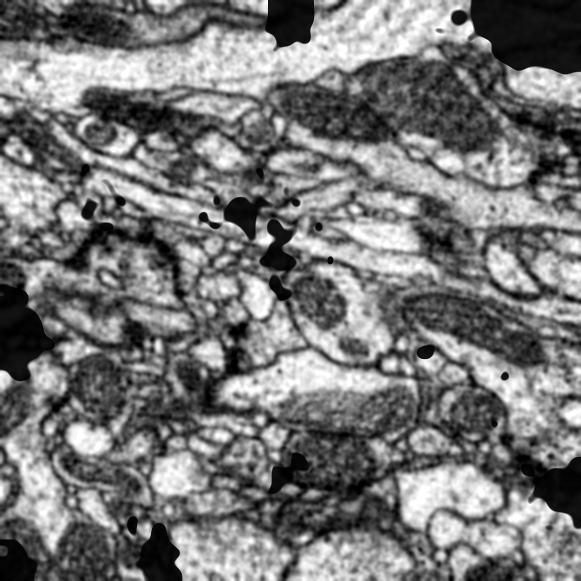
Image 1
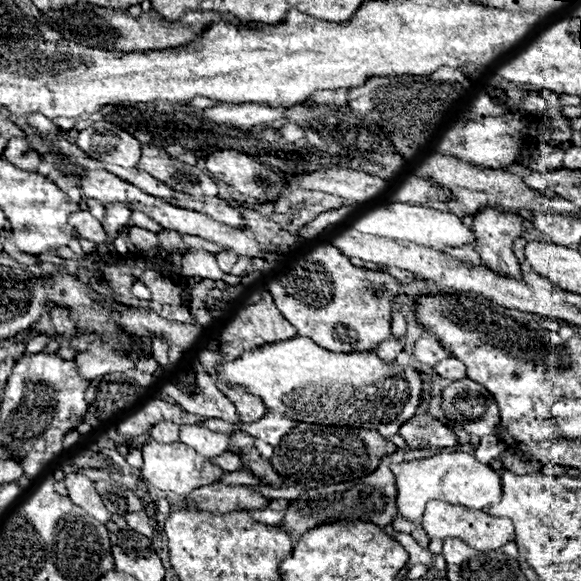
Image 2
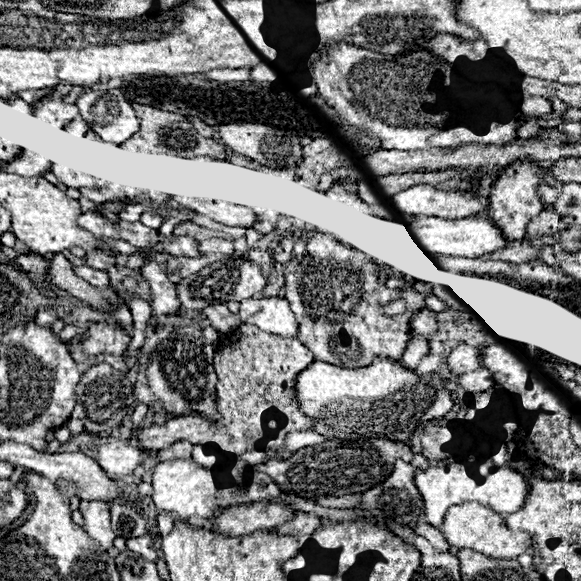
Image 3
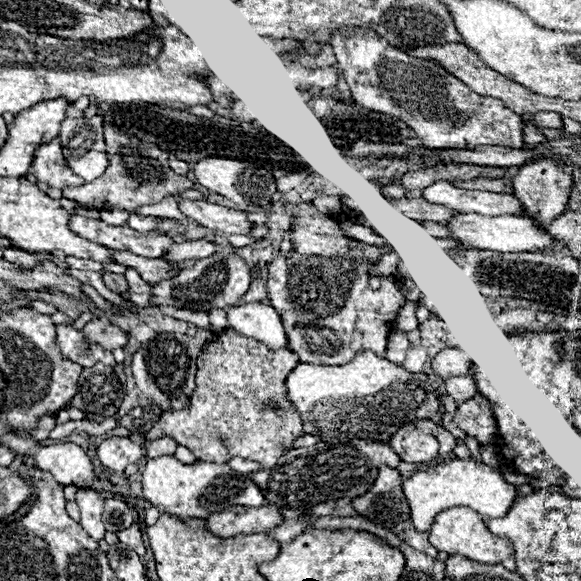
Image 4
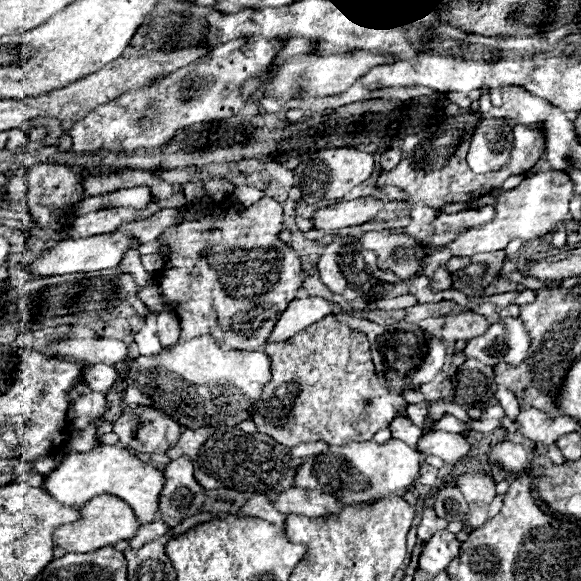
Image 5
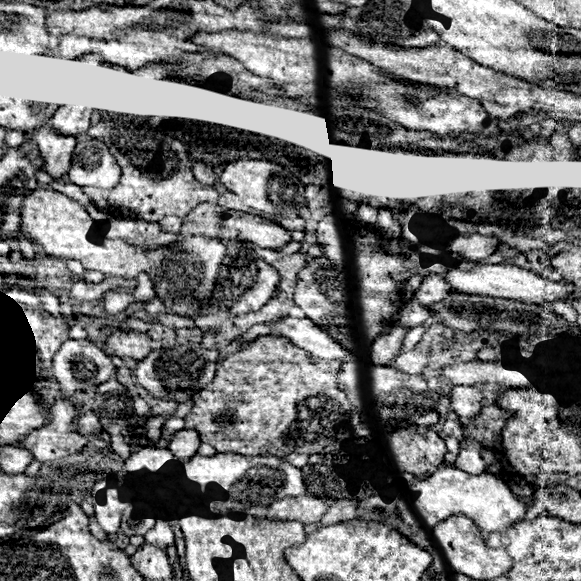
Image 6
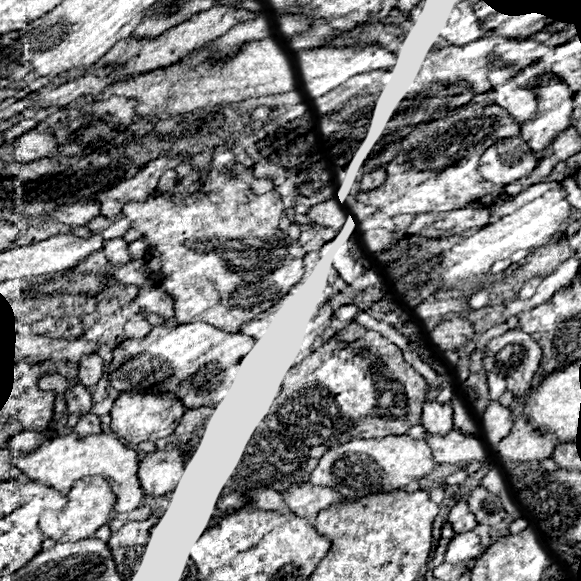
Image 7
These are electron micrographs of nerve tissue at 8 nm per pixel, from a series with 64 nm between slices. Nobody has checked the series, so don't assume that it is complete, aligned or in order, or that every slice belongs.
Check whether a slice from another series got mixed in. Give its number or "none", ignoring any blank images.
none

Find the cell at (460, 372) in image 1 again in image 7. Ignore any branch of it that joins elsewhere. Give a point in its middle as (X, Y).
(91, 368)

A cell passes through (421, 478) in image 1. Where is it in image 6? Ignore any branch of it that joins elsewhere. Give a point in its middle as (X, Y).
(487, 500)

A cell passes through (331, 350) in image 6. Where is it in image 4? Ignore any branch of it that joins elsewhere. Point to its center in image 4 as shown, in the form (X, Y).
(256, 320)

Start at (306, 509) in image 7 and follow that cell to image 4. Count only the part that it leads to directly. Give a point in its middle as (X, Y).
(233, 522)

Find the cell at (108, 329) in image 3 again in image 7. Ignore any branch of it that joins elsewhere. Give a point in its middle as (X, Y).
(453, 334)

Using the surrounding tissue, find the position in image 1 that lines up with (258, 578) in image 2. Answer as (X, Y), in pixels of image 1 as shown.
(261, 580)

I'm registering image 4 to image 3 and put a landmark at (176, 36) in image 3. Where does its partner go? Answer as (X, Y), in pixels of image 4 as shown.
(153, 67)

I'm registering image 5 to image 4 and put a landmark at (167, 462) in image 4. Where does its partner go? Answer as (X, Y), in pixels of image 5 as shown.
(396, 448)

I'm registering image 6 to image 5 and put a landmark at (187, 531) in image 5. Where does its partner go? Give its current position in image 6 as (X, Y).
(406, 542)

